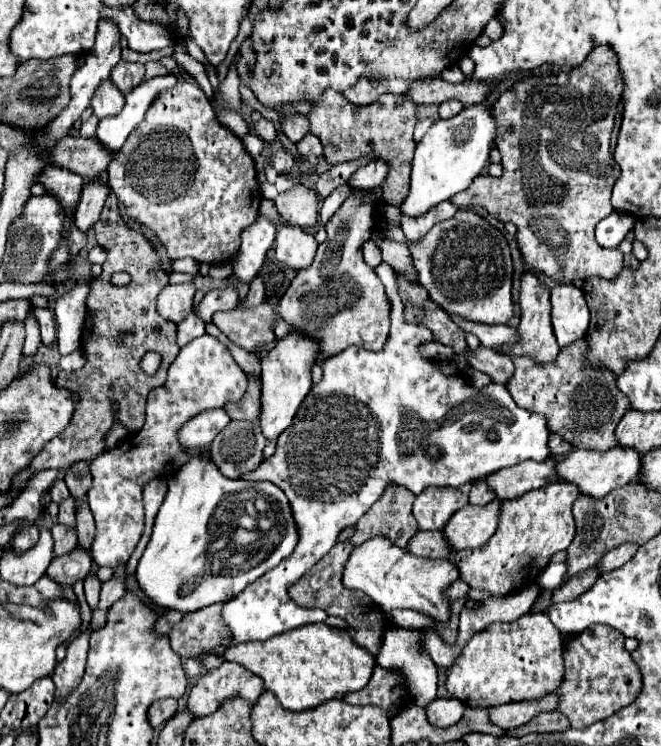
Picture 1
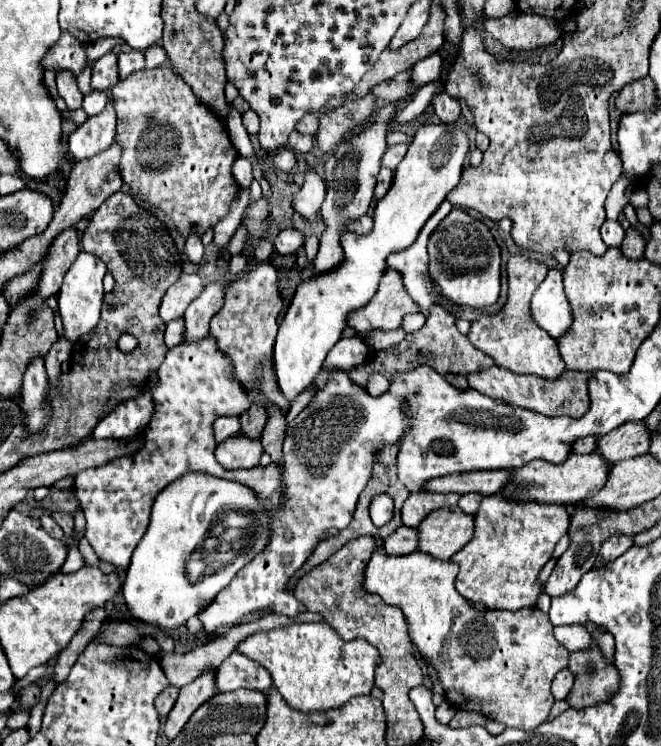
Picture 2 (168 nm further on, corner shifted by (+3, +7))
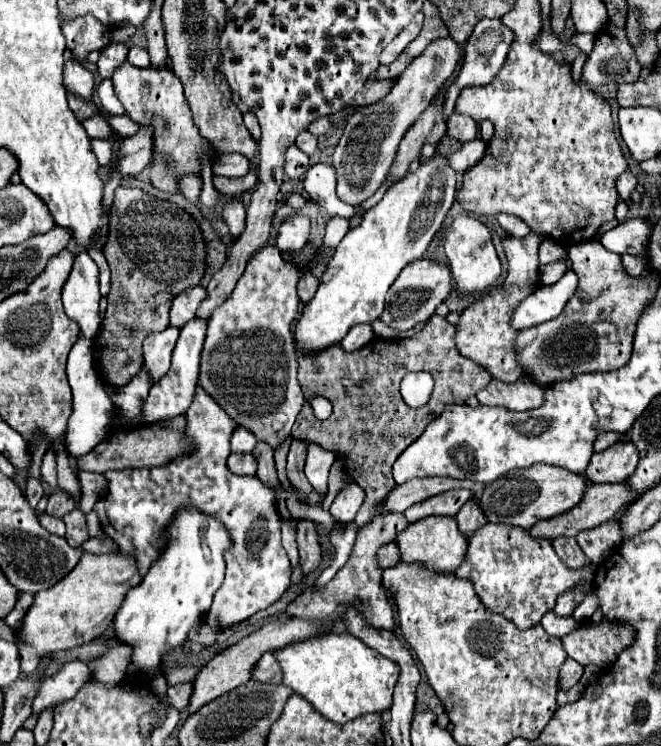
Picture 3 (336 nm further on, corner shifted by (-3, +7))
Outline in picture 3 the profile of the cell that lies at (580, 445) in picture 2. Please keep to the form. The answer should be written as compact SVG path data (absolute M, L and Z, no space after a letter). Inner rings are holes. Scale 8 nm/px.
M602 432L602 434L598 434L598 438L596 438L596 442L594 442L594 452L598 452L598 450L606 450L608 446L612 446L614 442L618 442L618 440L622 440L624 436L618 436L618 432Z

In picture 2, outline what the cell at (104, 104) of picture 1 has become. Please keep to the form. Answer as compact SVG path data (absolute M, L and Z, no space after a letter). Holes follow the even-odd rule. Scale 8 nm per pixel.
M114 52L104 54L94 62L92 68L92 88L108 92L118 82L118 56Z

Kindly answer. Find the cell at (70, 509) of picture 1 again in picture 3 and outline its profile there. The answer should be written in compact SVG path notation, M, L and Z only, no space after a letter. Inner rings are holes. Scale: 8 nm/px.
M78 508L74 512L70 512L70 514L66 514L64 522L66 522L66 540L68 540L70 546L80 546L82 542L88 540L86 518Z

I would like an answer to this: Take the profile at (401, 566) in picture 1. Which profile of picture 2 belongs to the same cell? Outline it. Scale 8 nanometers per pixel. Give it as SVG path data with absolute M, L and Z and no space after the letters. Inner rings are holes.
M376 548L366 574L364 588L378 594L386 604L402 610L408 622L408 634L420 656L436 670L444 686L446 700L454 710L468 710L502 722L508 728L534 730L548 720L554 696L550 694L552 678L558 670L568 666L568 652L552 634L552 622L546 612L538 608L522 608L520 612L508 610L476 610L454 588L458 568L454 562L442 562L430 554L412 552L408 556L388 556L384 548Z

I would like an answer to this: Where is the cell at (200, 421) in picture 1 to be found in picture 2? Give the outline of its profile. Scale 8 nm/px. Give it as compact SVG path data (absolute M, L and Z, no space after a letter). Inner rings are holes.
M218 418L214 422L214 436L216 436L216 442L222 444L224 440L236 436L240 432L240 422L238 418Z

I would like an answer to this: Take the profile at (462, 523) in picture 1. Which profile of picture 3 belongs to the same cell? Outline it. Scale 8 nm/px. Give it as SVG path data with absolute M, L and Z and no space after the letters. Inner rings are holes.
M430 516L426 520L420 520L418 524L410 524L404 532L398 534L396 542L402 550L404 562L422 562L426 564L426 568L434 568L436 572L454 572L464 560L464 552L468 548L468 540L458 530L456 520L446 516Z

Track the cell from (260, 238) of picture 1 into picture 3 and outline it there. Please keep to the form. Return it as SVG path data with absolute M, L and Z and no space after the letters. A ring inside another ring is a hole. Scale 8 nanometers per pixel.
M194 316L184 328L180 328L180 338L172 354L172 368L158 384L154 384L142 404L142 422L144 424L154 424L162 420L176 418L188 410L194 398L194 388L198 384L198 370L200 370L200 354L202 354L202 344L206 340L206 328L208 320Z

